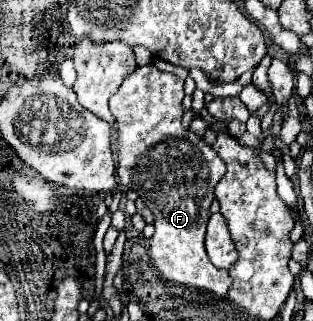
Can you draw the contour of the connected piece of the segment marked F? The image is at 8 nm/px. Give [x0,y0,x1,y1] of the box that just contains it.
[110,63,232,295]

